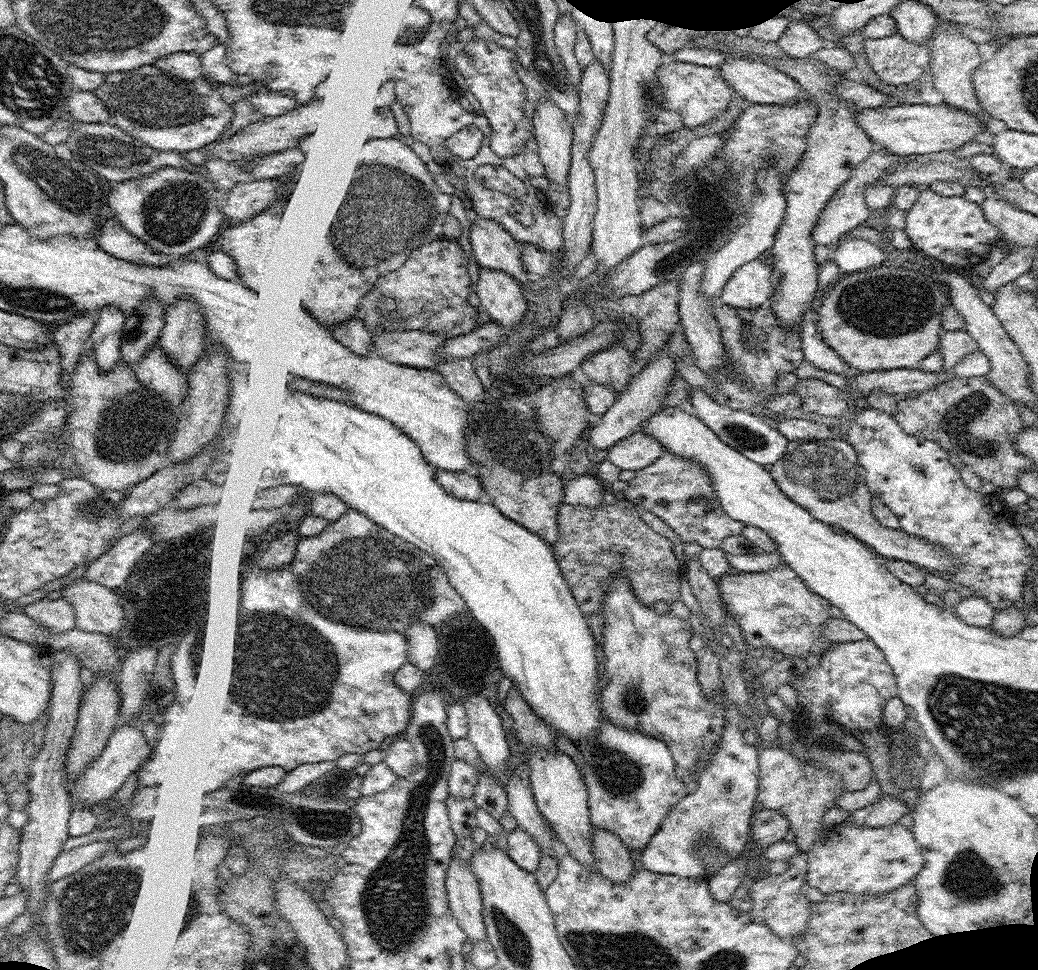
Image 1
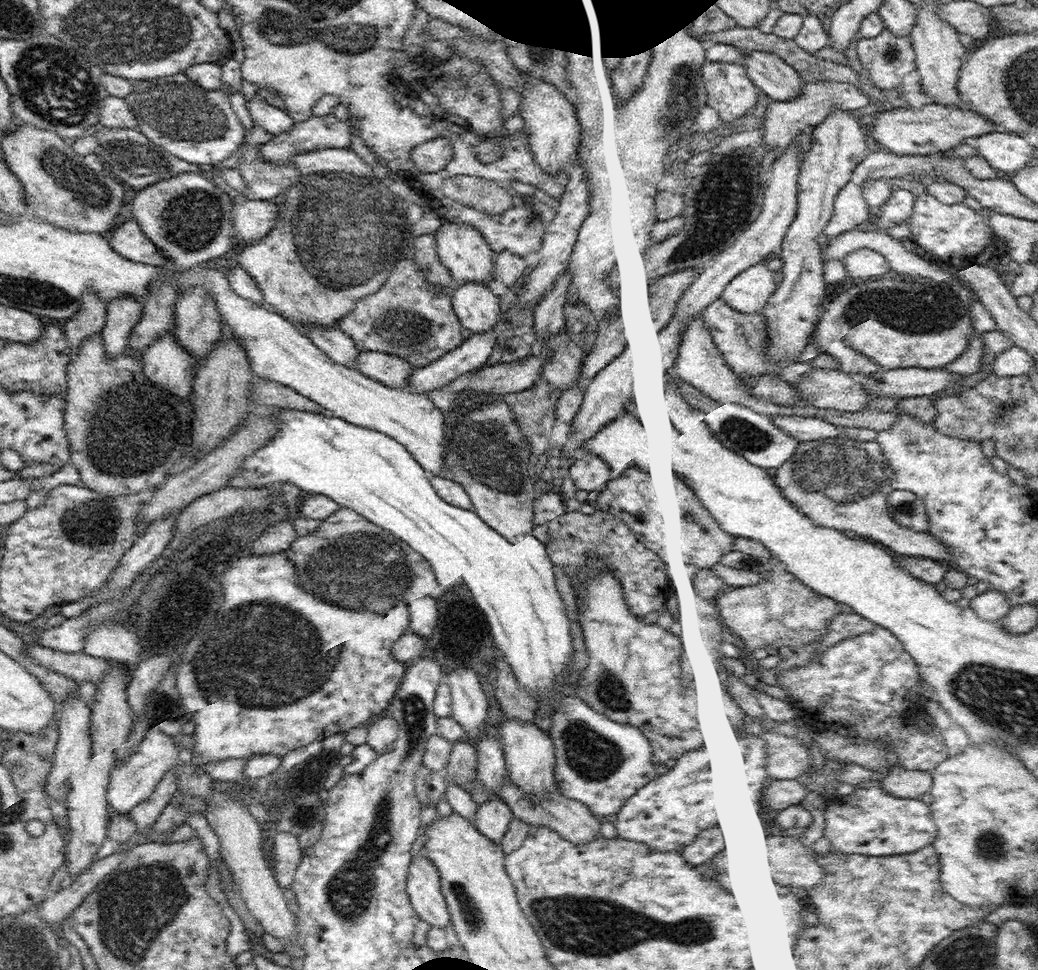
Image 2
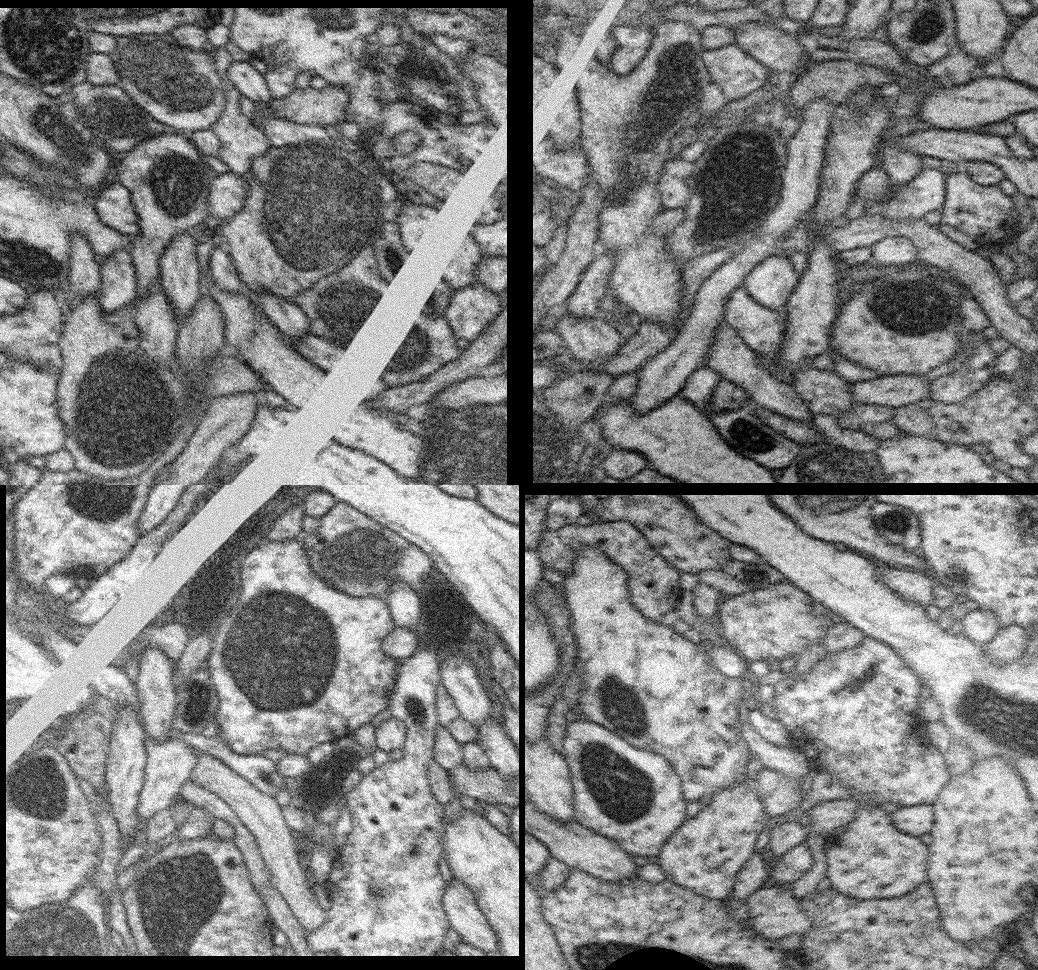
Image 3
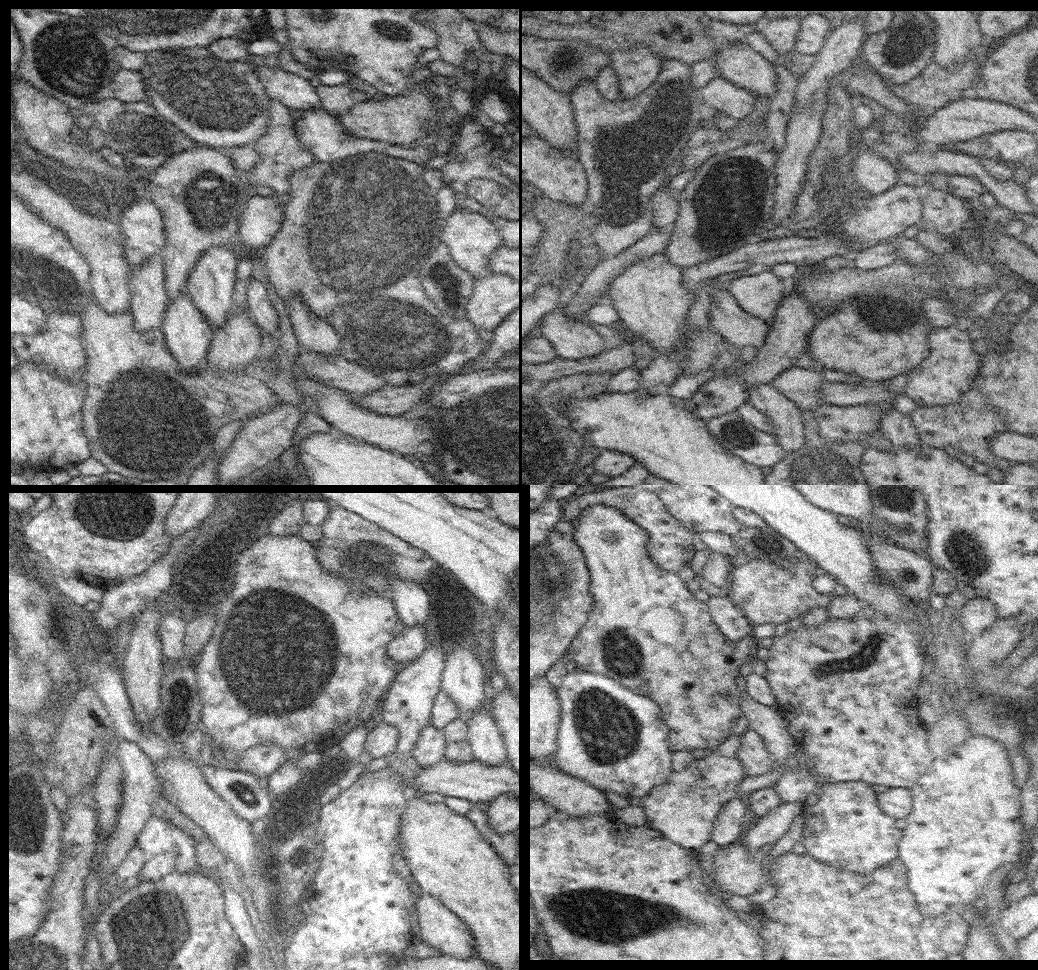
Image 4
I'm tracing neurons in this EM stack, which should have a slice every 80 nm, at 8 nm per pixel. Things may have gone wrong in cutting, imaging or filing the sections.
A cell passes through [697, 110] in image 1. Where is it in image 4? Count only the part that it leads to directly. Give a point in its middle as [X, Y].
[729, 100]

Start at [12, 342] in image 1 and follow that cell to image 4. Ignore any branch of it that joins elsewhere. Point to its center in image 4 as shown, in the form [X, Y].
[18, 316]

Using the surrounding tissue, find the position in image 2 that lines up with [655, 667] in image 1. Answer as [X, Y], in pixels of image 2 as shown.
[637, 675]

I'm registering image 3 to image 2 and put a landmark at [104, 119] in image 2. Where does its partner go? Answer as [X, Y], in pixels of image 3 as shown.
[92, 78]

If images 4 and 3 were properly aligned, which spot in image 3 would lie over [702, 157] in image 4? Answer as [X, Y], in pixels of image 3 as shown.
[711, 129]

